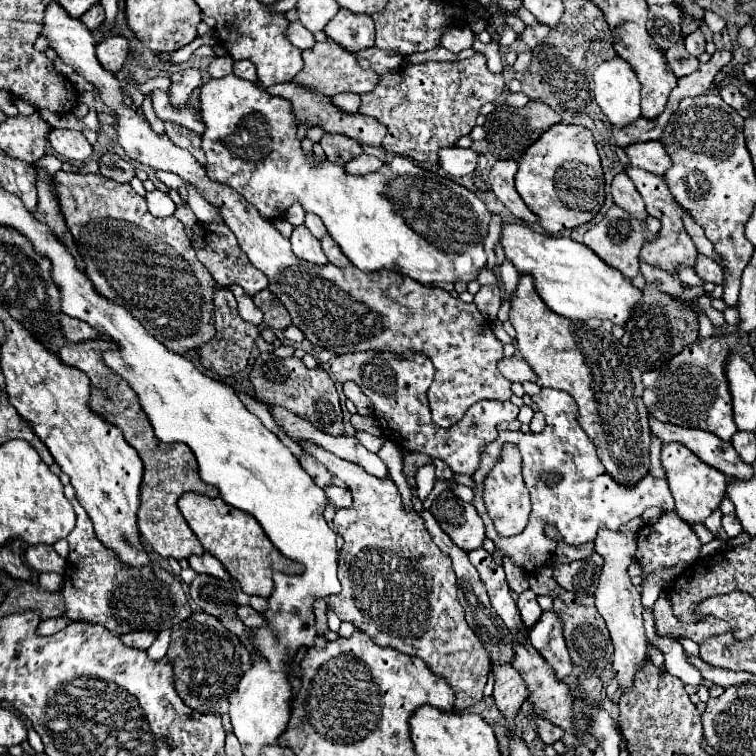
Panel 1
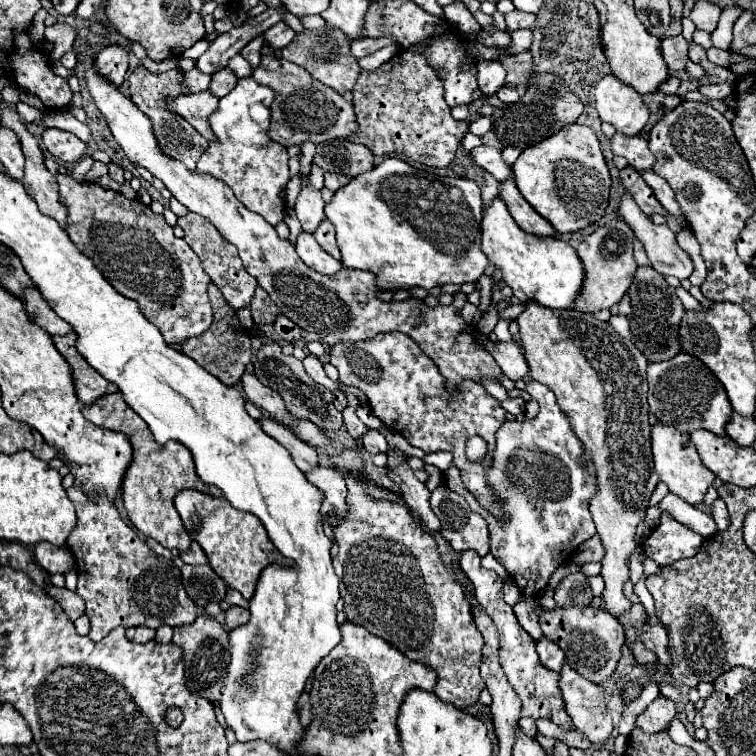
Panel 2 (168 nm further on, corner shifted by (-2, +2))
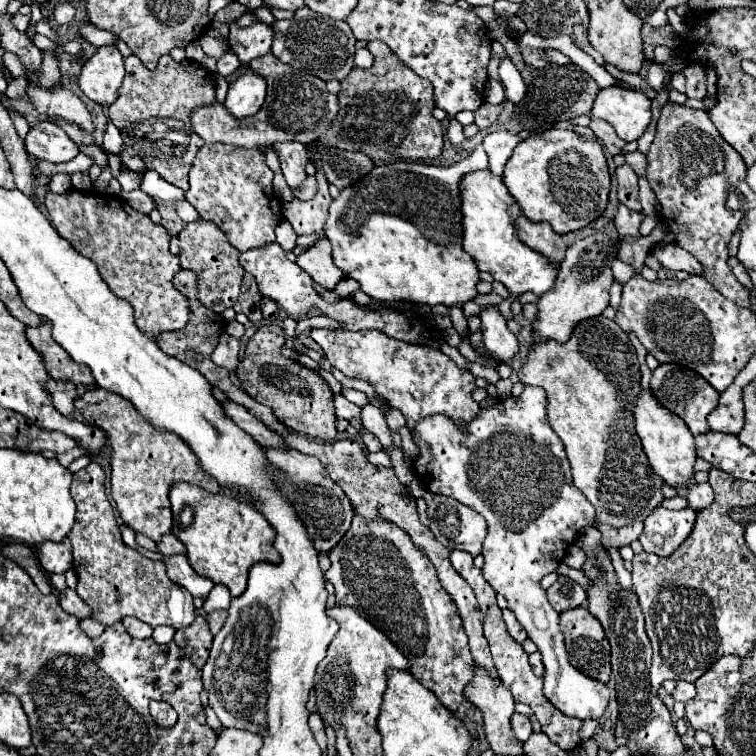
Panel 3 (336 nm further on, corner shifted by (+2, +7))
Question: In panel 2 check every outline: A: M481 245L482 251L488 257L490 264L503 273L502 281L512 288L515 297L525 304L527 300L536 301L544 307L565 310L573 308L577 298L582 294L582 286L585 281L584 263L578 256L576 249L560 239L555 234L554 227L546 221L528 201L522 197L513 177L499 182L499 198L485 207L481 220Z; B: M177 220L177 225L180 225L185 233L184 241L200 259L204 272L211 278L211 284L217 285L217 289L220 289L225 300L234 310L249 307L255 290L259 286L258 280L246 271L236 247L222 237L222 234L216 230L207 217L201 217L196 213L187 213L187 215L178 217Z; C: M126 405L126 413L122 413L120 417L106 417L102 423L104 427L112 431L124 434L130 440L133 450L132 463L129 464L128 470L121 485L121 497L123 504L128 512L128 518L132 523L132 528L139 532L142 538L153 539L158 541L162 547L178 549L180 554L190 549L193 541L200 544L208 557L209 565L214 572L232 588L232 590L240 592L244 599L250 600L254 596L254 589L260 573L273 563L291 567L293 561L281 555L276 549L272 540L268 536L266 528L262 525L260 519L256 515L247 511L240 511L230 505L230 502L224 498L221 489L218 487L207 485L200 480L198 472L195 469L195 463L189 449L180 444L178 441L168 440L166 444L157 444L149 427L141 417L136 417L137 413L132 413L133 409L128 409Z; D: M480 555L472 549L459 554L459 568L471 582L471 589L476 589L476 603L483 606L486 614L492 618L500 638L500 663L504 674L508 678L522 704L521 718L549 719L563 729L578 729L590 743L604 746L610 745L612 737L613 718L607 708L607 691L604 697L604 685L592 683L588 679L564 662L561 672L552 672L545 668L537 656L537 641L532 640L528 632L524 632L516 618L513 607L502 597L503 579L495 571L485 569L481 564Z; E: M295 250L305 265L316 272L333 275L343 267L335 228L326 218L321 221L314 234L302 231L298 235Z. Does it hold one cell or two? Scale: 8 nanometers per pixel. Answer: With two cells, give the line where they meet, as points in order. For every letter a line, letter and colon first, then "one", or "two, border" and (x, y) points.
A: two, border (498, 198), (505, 204), (515, 222), (525, 232), (540, 236), (555, 235)
B: one
C: two, border (222, 496), (187, 488), (180, 490), (173, 497), (173, 504), (181, 522), (193, 540)
D: two, border (560, 673), (558, 676), (560, 695), (563, 699), (567, 715), (575, 727)
E: two, border (313, 234), (312, 236), (315, 240), (328, 253), (340, 261)

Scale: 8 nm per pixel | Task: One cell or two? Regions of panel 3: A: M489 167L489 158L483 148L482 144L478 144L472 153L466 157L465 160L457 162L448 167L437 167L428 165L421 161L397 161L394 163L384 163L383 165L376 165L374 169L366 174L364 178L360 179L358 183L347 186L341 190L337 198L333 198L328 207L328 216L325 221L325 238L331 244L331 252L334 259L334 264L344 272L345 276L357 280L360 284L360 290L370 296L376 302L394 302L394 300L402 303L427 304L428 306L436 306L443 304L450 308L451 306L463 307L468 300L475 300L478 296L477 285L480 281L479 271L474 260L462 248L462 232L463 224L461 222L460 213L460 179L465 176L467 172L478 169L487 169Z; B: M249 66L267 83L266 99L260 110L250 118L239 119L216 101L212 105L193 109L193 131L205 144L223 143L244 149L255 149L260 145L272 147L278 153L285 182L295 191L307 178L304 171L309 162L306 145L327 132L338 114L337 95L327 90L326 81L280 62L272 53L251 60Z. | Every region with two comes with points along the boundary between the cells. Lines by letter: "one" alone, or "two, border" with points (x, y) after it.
A: one
B: two, border (305, 145), (300, 141), (291, 140), (276, 142), (270, 146)

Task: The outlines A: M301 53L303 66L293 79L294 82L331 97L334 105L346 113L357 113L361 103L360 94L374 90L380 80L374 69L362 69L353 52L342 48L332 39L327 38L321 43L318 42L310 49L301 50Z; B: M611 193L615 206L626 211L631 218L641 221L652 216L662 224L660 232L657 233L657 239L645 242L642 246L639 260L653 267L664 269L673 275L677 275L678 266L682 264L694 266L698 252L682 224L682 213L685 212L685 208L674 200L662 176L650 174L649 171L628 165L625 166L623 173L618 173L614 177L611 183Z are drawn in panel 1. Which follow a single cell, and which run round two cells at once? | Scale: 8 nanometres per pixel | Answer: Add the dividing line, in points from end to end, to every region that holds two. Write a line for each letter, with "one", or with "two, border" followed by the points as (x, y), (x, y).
A: two, border (359, 94), (356, 92), (342, 92), (335, 94), (331, 98)
B: two, border (623, 171), (634, 185), (649, 215)

